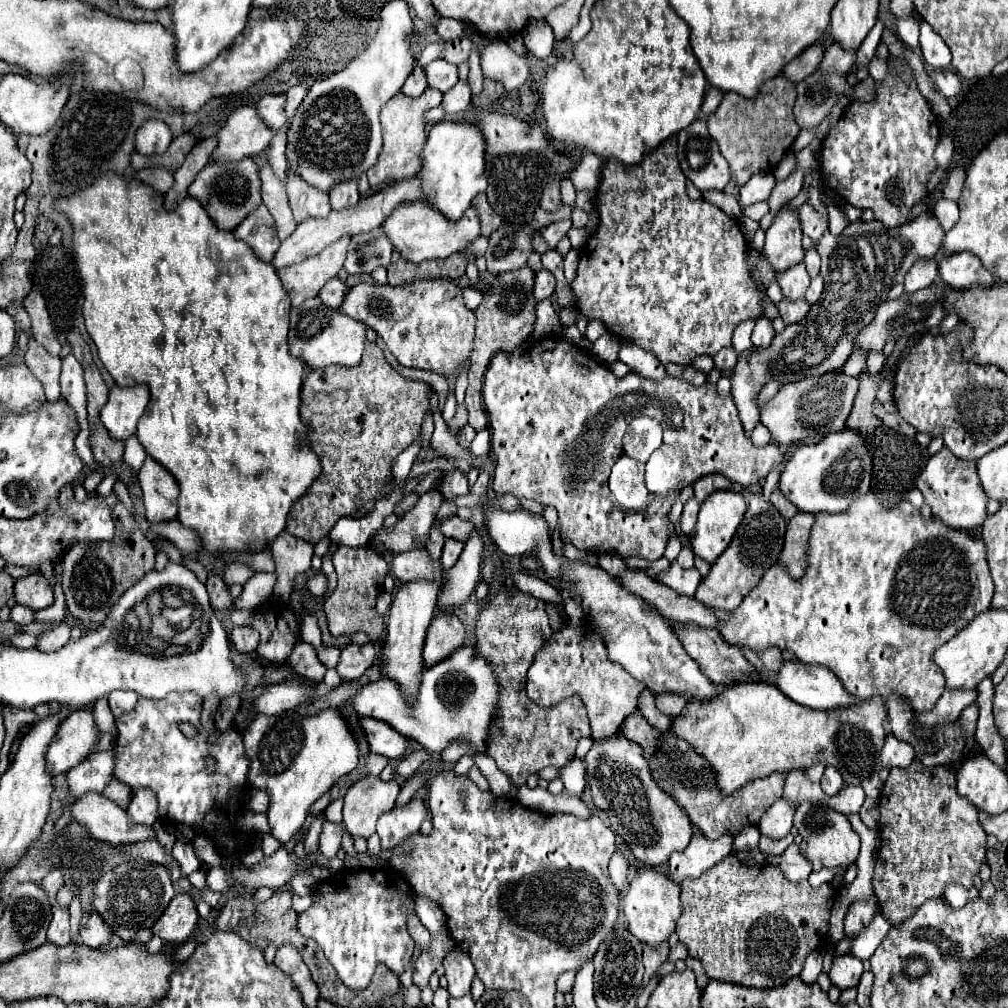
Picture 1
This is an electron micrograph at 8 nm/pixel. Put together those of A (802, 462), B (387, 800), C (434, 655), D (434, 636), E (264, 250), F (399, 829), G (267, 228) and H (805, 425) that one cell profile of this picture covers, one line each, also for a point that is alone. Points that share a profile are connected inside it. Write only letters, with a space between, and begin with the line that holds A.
A
B
C D
E G
F
H

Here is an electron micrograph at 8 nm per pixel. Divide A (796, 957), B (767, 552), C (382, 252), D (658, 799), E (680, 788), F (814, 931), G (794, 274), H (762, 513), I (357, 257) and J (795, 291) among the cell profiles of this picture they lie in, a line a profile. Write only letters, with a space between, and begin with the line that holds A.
A F
B H
C I
D
E
G J

